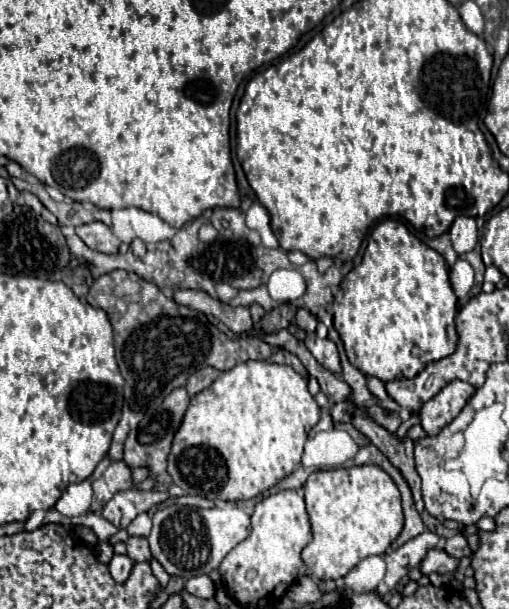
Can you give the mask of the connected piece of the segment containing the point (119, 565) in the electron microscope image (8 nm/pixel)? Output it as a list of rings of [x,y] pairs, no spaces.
[[[114,555],[114,559],[108,565],[112,579],[124,583],[128,579],[128,573],[132,571],[132,565],[134,565],[134,561],[128,555]]]

